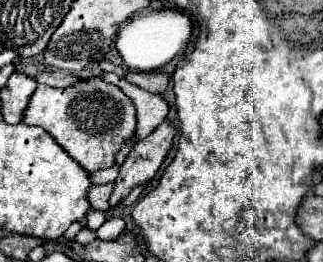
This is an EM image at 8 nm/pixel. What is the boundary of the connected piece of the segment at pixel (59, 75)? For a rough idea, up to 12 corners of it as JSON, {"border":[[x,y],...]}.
{"border":[[45,70],[37,82],[65,88],[79,82],[79,76],[63,70]]}

